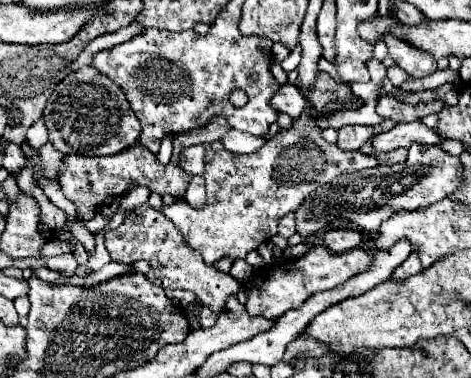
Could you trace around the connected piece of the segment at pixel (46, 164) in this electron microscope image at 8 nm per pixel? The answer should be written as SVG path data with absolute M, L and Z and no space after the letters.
M24 142L22 152L28 160L32 160L34 184L38 184L42 176L48 180L58 180L62 170L62 160L66 158L66 154L56 150L52 142L46 142L42 148L32 148L28 142Z

